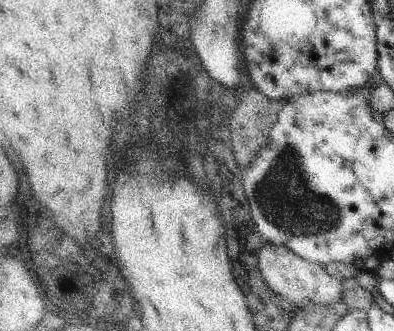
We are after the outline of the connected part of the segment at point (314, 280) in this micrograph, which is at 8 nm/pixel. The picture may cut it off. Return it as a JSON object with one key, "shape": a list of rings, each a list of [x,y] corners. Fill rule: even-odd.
{"shape":[[[266,242],[264,246],[261,252],[261,268],[265,272],[265,278],[273,286],[273,291],[290,299],[295,307],[307,306],[309,302],[317,302],[323,306],[333,306],[333,304],[344,302],[345,284],[338,277],[333,276],[326,265],[299,256],[289,246]]]}

